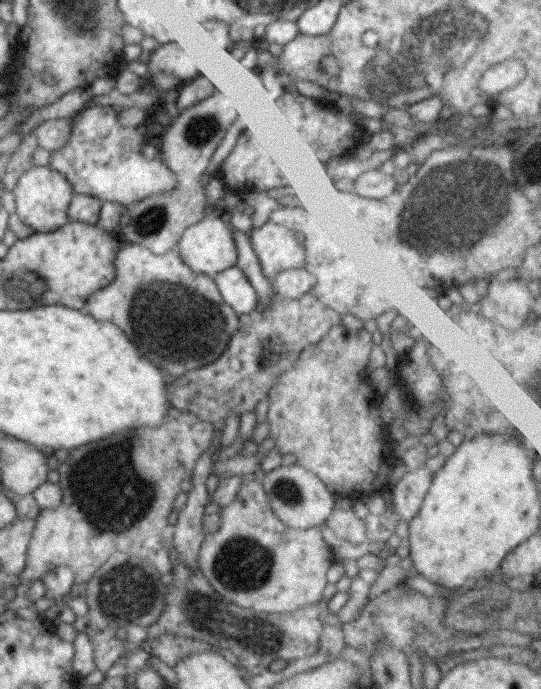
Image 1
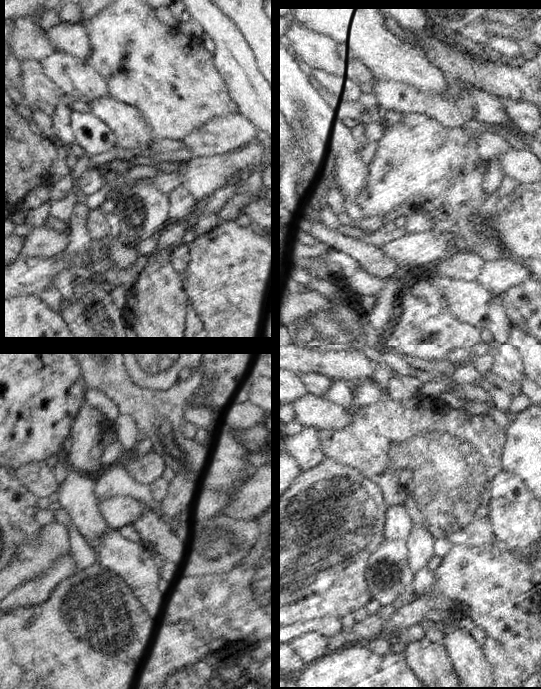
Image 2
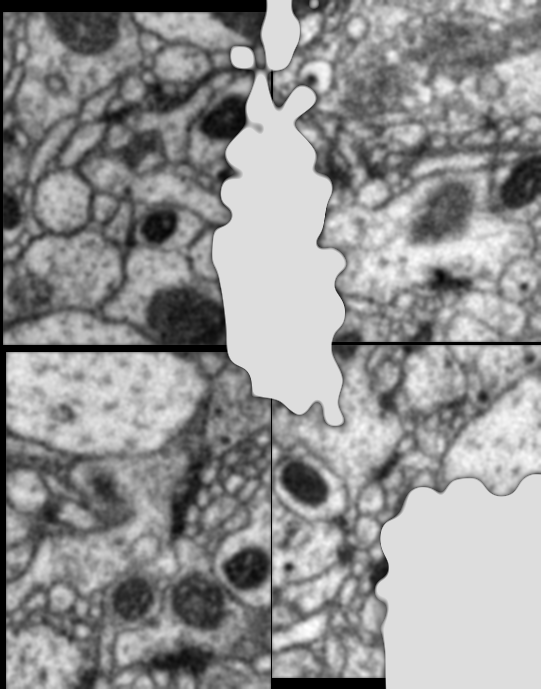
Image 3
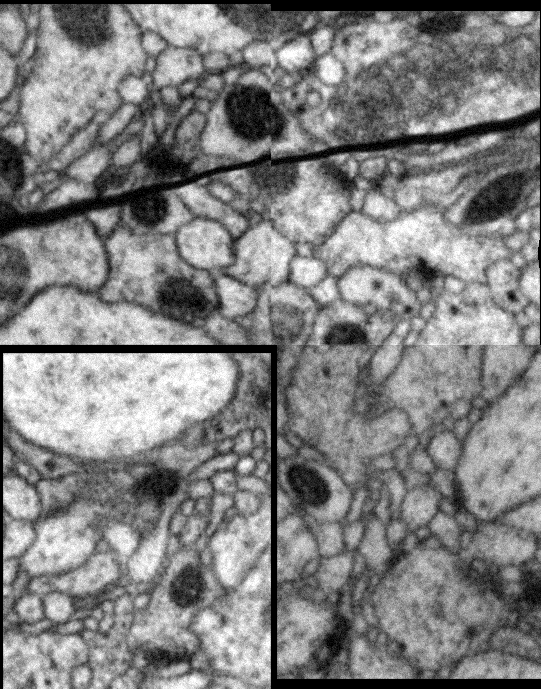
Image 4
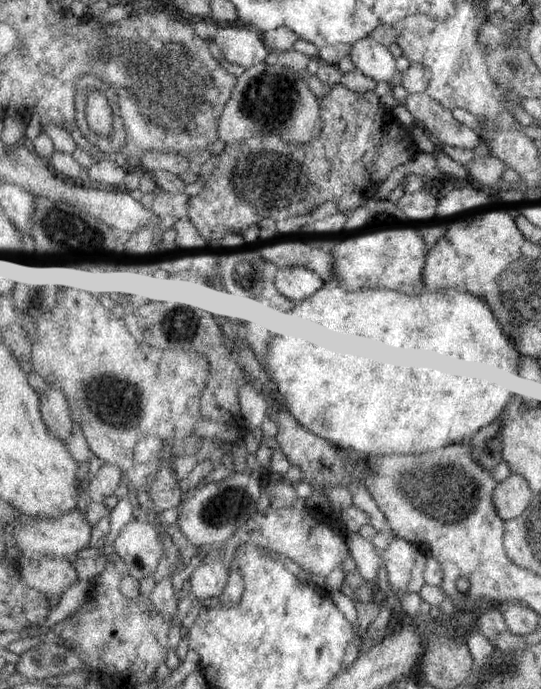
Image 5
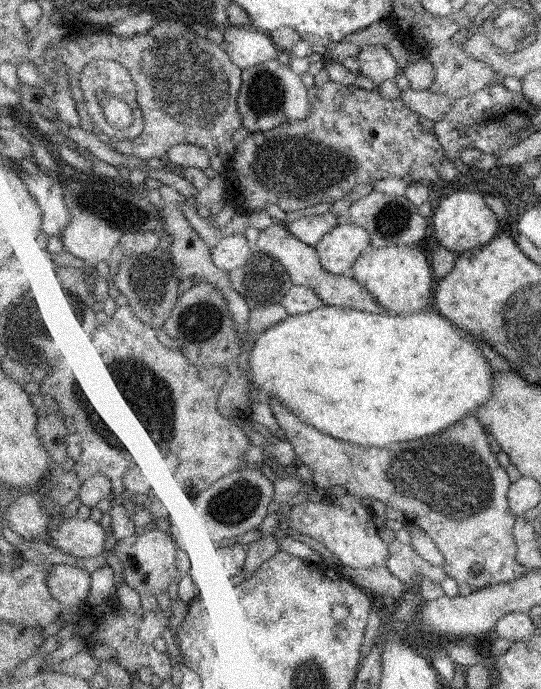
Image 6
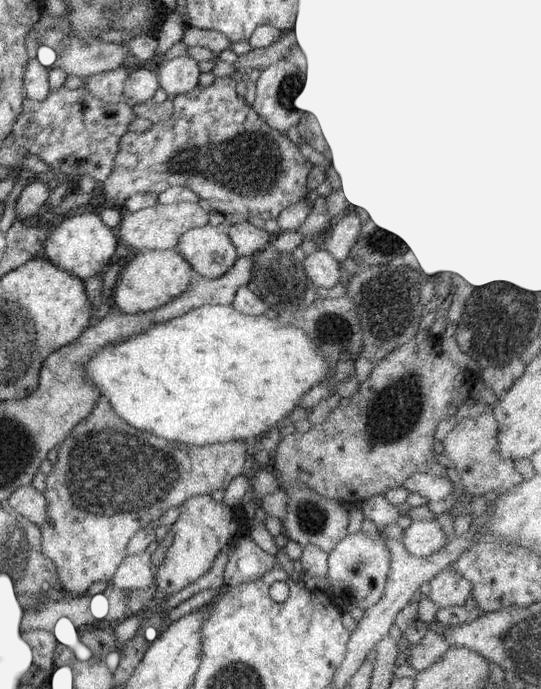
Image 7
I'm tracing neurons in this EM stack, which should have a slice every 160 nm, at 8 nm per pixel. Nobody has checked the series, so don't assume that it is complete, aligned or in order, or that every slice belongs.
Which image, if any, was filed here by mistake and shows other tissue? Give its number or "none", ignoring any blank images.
2

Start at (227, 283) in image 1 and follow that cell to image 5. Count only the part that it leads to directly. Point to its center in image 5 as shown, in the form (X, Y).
(294, 284)

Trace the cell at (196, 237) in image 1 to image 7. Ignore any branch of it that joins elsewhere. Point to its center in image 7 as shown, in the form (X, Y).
(210, 250)

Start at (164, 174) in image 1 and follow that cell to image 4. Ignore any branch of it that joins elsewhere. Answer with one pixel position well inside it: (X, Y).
(203, 205)

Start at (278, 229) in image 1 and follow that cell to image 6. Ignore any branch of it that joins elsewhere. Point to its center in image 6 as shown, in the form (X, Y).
(301, 261)

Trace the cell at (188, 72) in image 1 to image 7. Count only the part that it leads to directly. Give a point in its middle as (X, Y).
(178, 76)

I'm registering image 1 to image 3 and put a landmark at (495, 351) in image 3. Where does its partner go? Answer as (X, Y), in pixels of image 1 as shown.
(504, 353)

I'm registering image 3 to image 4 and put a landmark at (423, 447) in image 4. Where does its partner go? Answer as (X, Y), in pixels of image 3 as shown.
(417, 455)

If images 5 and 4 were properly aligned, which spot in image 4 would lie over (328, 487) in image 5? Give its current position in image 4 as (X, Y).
(210, 482)

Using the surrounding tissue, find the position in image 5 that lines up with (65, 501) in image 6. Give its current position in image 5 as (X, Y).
(72, 502)

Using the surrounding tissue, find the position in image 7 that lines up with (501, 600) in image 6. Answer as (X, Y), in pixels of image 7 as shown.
(56, 611)

